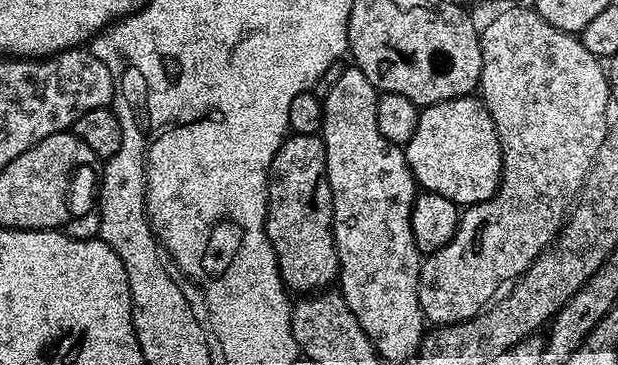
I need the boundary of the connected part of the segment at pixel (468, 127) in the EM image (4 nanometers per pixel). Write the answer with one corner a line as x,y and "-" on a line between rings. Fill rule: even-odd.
477,96
457,97
427,105
418,114
416,135
404,147
415,182
425,192
444,195
459,207
478,205
498,190
502,148
492,115

